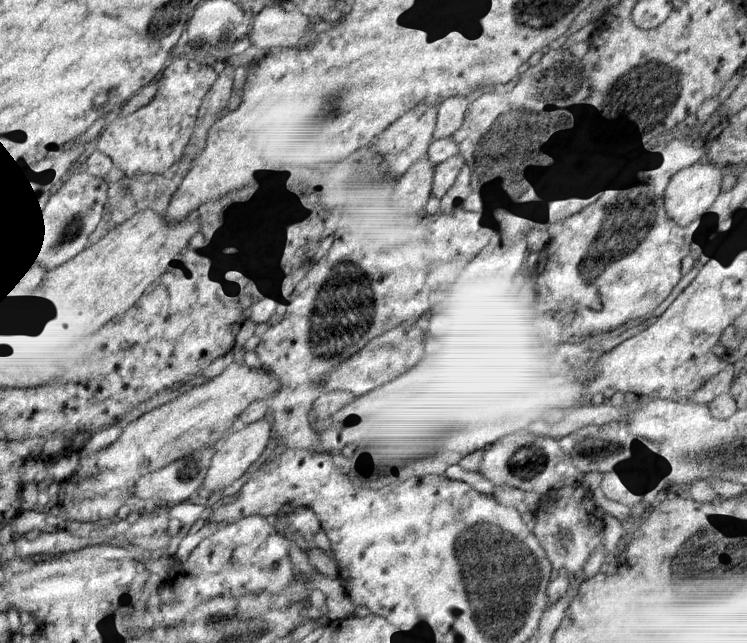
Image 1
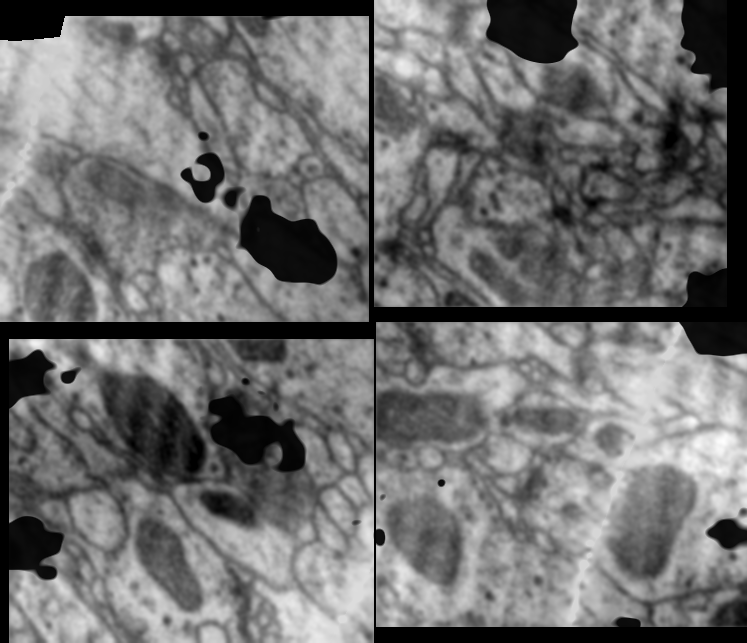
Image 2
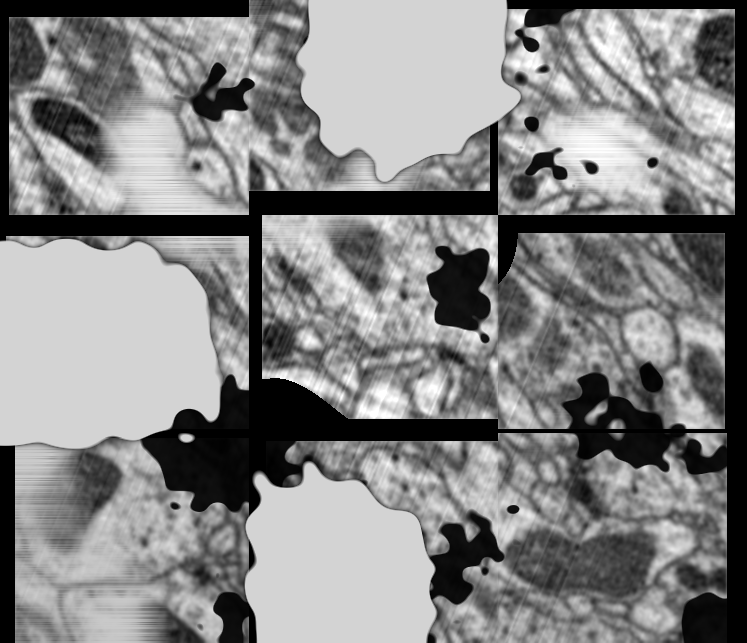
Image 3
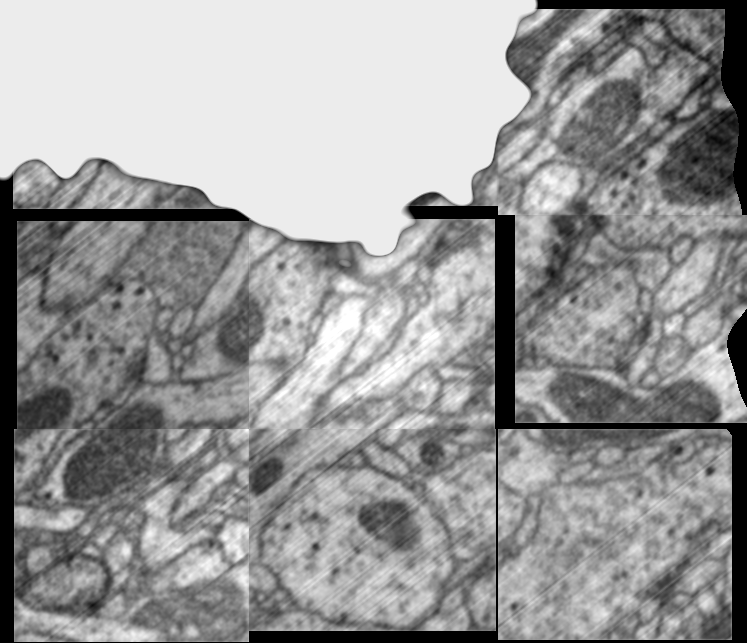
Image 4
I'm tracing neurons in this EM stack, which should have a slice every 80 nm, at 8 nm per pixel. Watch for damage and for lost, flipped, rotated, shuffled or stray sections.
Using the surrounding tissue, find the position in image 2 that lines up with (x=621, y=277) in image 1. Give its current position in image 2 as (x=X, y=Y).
(x=158, y=600)

